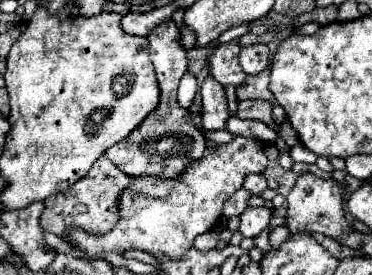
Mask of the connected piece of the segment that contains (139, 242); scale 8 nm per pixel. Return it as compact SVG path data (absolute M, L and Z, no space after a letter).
M233 137L231 143L219 145L215 151L205 149L205 157L185 169L179 179L139 179L131 177L131 187L119 201L119 223L105 235L89 235L85 231L71 231L69 243L87 251L93 259L107 251L139 249L151 255L167 255L169 259L181 259L181 255L193 245L193 239L211 231L221 215L223 203L243 185L249 173L263 173L267 157L259 139Z

